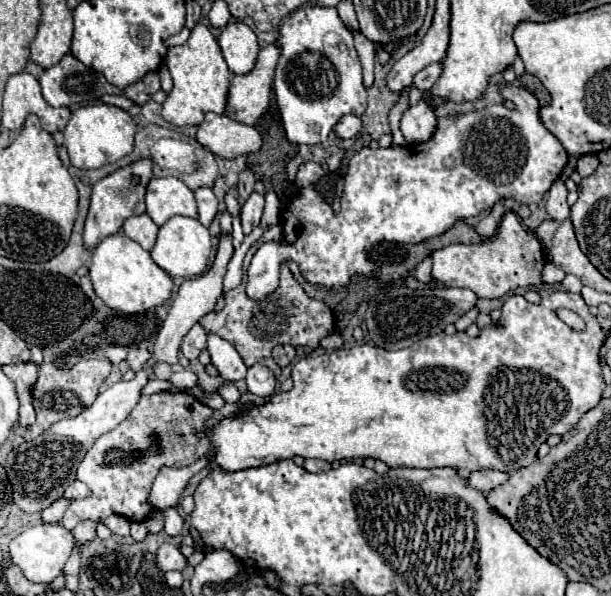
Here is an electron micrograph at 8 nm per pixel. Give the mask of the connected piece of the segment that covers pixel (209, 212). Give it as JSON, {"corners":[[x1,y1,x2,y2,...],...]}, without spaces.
{"corners":[[197,188,193,194,195,194,195,200,197,200,199,222,203,226,209,226,211,220,215,218,215,214,217,214,217,198,215,198,211,188]]}

